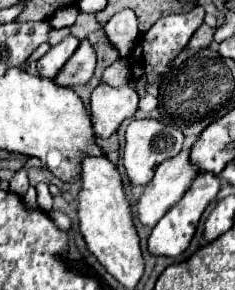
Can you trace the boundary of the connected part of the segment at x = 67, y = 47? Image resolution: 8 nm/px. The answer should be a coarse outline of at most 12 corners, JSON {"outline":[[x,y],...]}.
{"outline":[[64,38],[38,60],[42,78],[54,80],[80,40]]}

